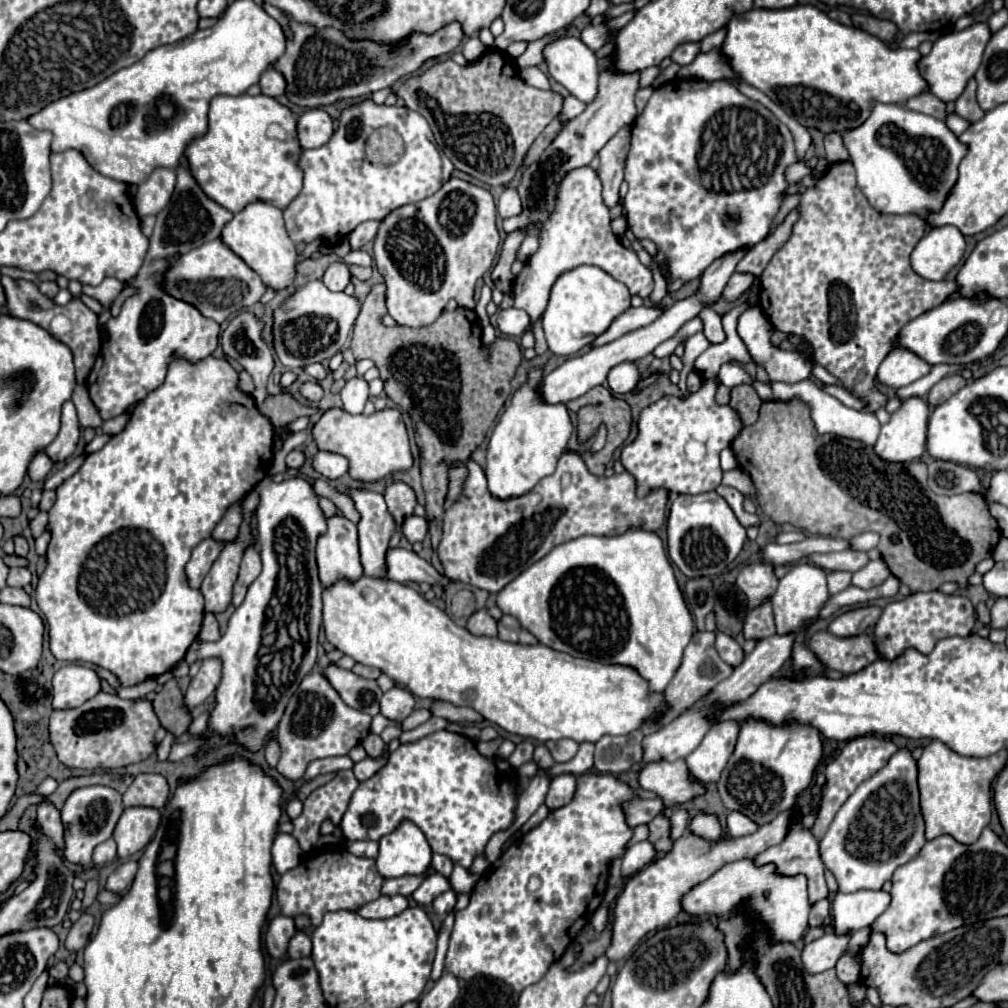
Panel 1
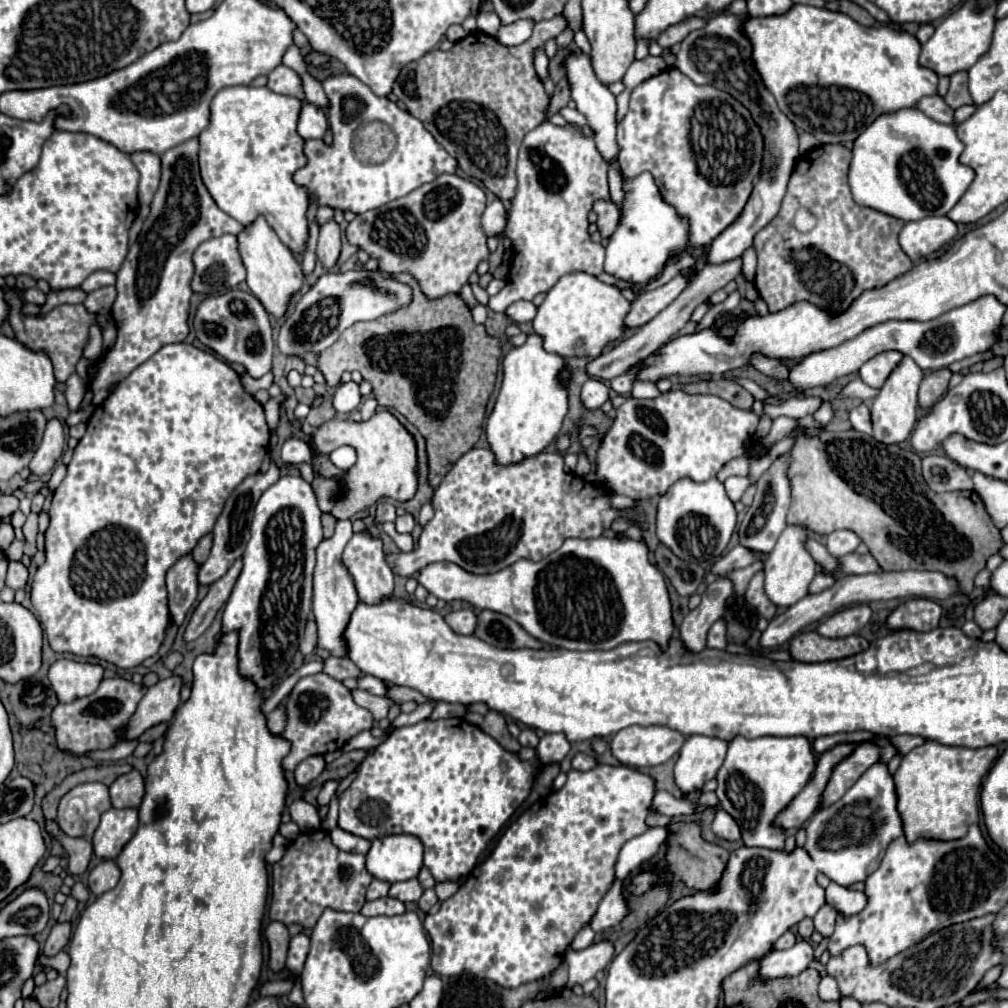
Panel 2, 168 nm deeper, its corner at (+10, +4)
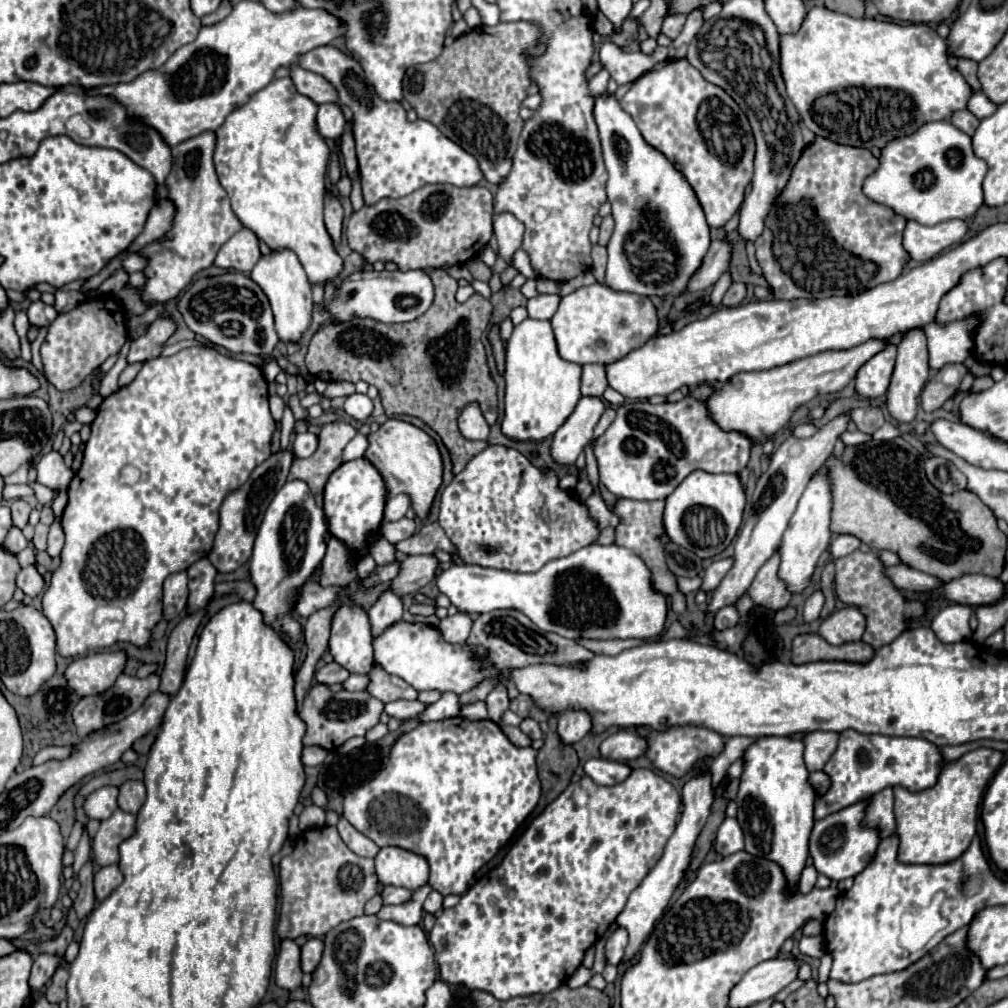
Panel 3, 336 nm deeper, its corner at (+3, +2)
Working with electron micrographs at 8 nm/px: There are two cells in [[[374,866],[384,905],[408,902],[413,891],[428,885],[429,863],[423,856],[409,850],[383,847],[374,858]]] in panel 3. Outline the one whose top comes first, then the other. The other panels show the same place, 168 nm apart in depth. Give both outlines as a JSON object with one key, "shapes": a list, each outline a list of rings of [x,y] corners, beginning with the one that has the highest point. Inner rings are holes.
{"shapes":[[[[383,847],[374,858],[374,866],[381,886],[400,886],[416,891],[428,885],[429,863],[409,850]]],[[[381,886],[380,889],[381,899],[384,905],[396,905],[408,902],[413,895],[413,891],[407,890],[400,886]]]]}

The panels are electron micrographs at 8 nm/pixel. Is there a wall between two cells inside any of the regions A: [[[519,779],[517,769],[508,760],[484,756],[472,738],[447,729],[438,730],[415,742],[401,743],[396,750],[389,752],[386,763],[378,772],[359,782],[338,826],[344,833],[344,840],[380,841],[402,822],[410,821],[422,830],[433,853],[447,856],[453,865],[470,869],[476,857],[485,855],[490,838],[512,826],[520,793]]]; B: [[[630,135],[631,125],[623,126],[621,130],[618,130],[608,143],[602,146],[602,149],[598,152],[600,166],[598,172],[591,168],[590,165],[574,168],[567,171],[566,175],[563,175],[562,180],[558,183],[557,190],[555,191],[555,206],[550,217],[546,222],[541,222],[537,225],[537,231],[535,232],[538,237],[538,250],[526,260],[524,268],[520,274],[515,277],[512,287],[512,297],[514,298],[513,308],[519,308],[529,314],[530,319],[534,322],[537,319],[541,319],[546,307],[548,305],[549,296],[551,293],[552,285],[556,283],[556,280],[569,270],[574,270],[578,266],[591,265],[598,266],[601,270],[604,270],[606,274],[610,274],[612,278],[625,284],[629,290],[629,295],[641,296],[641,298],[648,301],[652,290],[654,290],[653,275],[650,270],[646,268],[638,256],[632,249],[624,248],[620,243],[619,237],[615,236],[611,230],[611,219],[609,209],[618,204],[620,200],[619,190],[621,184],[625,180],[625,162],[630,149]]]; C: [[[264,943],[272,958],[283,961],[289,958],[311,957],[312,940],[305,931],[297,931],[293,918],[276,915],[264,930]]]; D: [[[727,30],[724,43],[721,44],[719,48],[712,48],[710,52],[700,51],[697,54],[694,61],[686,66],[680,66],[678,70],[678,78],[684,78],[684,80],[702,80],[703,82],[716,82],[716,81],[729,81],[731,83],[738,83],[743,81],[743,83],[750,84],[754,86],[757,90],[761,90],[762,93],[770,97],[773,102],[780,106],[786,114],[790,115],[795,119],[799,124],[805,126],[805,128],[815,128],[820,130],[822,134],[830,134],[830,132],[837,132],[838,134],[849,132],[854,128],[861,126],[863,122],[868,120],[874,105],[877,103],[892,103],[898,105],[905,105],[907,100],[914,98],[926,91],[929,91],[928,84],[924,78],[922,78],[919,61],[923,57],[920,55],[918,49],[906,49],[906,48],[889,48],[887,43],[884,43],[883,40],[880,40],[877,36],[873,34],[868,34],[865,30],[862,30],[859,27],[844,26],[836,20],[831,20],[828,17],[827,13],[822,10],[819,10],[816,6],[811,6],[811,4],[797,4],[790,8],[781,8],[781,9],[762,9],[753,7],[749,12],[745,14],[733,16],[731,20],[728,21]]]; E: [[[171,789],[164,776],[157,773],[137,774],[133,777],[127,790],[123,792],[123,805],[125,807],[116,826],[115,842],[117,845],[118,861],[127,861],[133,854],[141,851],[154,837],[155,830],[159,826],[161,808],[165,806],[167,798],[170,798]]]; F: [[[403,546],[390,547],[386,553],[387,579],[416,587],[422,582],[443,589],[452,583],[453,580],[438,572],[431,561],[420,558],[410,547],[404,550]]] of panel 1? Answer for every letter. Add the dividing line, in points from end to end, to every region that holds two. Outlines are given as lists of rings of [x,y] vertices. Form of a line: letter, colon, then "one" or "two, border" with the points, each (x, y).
A: one
B: two, border (597, 172), (602, 187), (602, 200), (609, 208)
C: two, border (296, 930), (287, 944), (287, 956)
D: two, border (721, 47), (721, 51), (727, 57), (741, 80)
E: two, border (125, 808), (142, 805), (151, 806), (160, 811)
F: one

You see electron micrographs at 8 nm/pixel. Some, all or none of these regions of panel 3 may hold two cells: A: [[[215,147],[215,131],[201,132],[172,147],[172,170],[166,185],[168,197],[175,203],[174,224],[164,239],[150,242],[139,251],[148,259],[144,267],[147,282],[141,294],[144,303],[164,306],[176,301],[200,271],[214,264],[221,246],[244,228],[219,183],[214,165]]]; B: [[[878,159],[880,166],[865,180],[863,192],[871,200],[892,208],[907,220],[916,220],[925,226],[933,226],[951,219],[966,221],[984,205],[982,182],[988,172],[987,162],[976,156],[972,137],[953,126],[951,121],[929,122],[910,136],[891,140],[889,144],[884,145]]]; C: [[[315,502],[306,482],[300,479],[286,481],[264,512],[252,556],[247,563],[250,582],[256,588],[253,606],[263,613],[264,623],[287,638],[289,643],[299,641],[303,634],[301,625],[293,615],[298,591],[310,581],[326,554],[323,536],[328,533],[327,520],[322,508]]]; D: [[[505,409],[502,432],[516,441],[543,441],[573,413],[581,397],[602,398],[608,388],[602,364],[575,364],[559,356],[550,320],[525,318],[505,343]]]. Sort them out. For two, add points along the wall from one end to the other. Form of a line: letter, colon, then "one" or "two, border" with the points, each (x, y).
A: one
B: one
C: one
D: two, border (582, 367), (579, 383), (579, 390), (582, 396)

